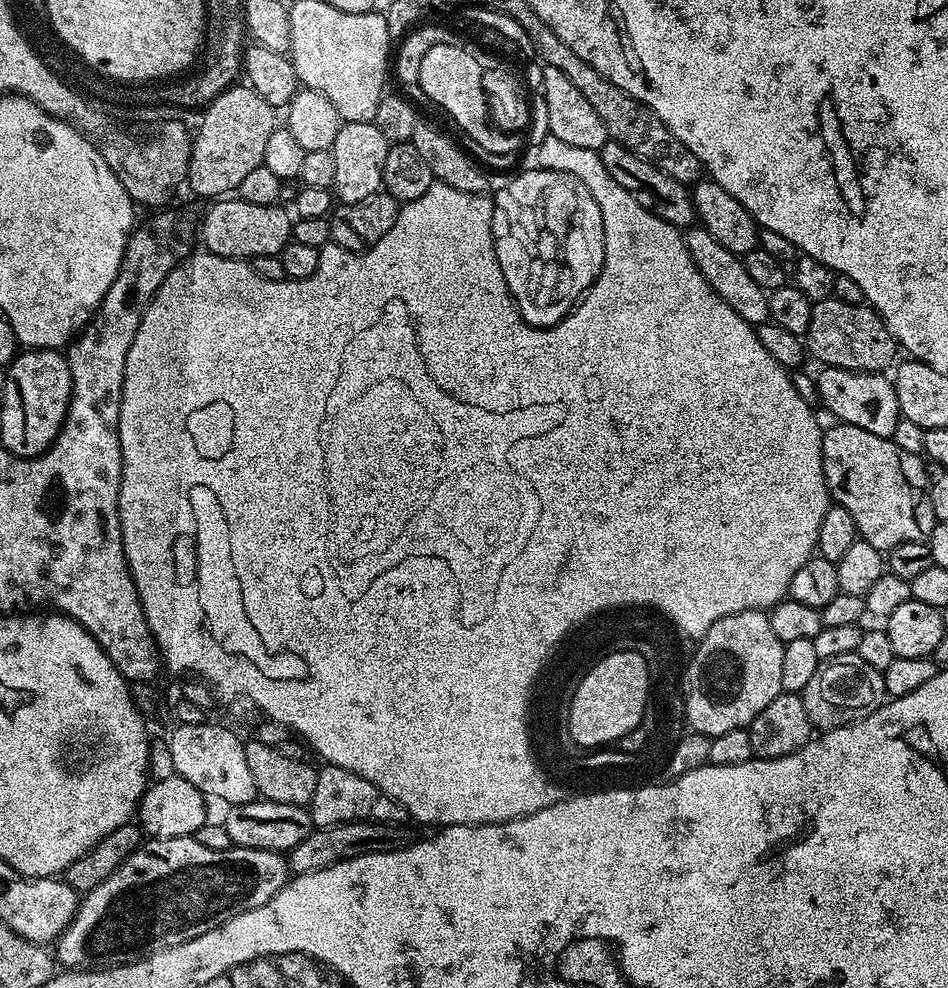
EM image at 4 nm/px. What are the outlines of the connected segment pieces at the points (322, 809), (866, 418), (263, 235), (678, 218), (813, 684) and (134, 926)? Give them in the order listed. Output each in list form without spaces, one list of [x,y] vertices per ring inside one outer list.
[[[325,763],[323,767],[324,769],[321,767],[316,774],[318,782],[314,786],[314,798],[306,806],[312,816],[313,829],[329,828],[359,820],[403,825],[409,819],[408,811],[397,800],[390,798],[390,794],[378,790],[374,782],[366,782],[366,778],[342,766]]]
[[[821,367],[815,373],[816,395],[826,411],[841,424],[862,426],[870,434],[891,437],[901,420],[896,387],[887,375],[878,372],[855,372],[849,368]]]
[[[220,198],[209,204],[212,205],[205,210],[204,220],[202,216],[198,224],[198,240],[215,256],[245,262],[262,254],[279,256],[292,239],[293,217],[287,211],[284,213],[276,204],[254,206],[254,202],[239,198]]]
[[[608,139],[598,151],[602,158],[602,166],[606,166],[606,174],[610,174],[610,178],[614,178],[614,182],[618,182],[618,186],[622,186],[622,190],[634,194],[634,198],[638,198],[638,202],[642,202],[642,206],[646,206],[646,210],[650,210],[658,218],[670,222],[675,228],[681,230],[687,230],[697,223],[689,185],[670,178],[670,174],[666,174],[662,170],[658,170],[658,166],[638,158],[617,140]]]
[[[857,652],[838,654],[838,658],[820,661],[818,670],[806,682],[802,699],[813,729],[829,732],[874,714],[885,704],[884,673],[874,670]]]
[[[183,836],[182,838],[162,838],[161,840],[145,839],[140,847],[134,850],[134,854],[130,854],[130,858],[126,858],[122,862],[122,866],[118,866],[118,870],[114,870],[114,874],[110,874],[110,878],[106,878],[106,882],[102,882],[94,891],[87,893],[79,901],[74,918],[70,922],[70,926],[59,940],[54,944],[54,956],[57,961],[64,963],[63,967],[68,970],[95,970],[97,968],[117,968],[119,964],[129,963],[130,958],[139,958],[148,955],[149,952],[157,952],[159,948],[173,948],[182,942],[190,942],[190,938],[198,938],[204,936],[210,930],[220,928],[227,920],[234,918],[243,912],[249,912],[251,908],[257,908],[263,904],[268,904],[278,890],[283,888],[290,879],[290,869],[287,859],[279,852],[271,852],[270,850],[258,850],[257,848],[237,848],[235,846],[226,850],[210,850],[206,846],[202,846],[202,842],[198,842],[195,836]]]

